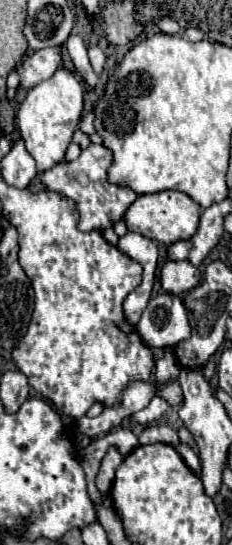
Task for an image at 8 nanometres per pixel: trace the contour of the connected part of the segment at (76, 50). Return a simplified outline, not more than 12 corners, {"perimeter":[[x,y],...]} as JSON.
{"perimeter":[[72,35],[66,49],[86,85],[94,89],[98,75],[90,67],[82,37]]}

